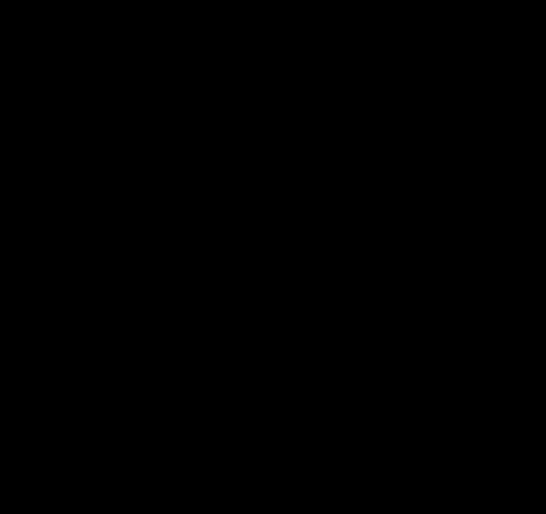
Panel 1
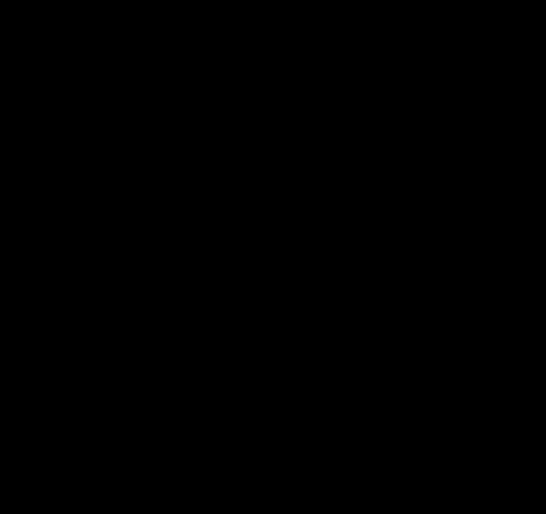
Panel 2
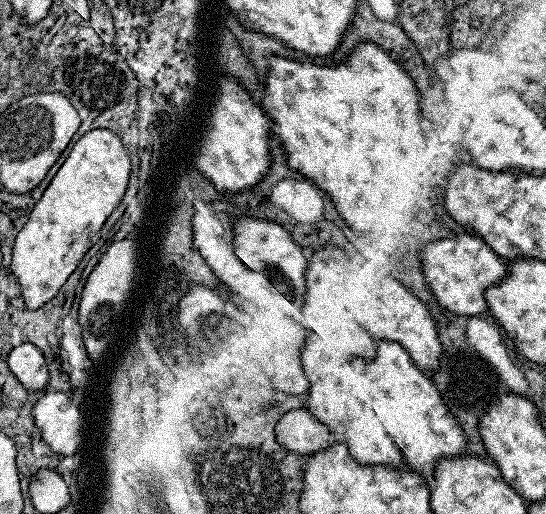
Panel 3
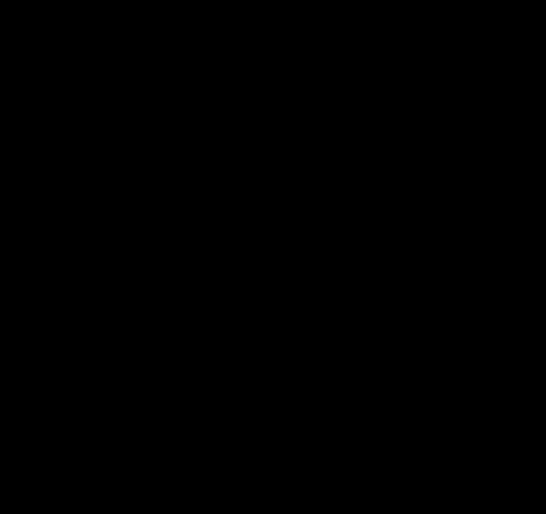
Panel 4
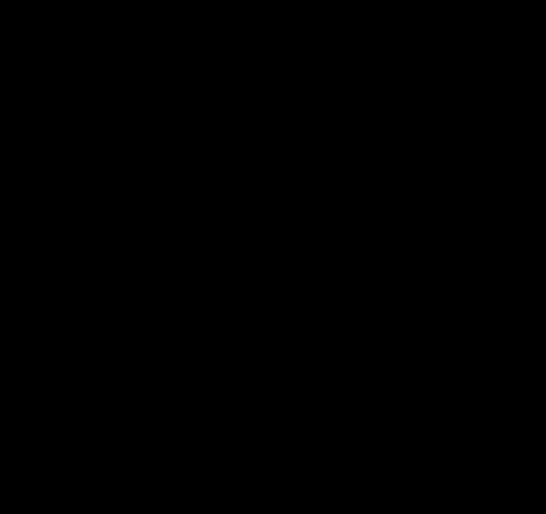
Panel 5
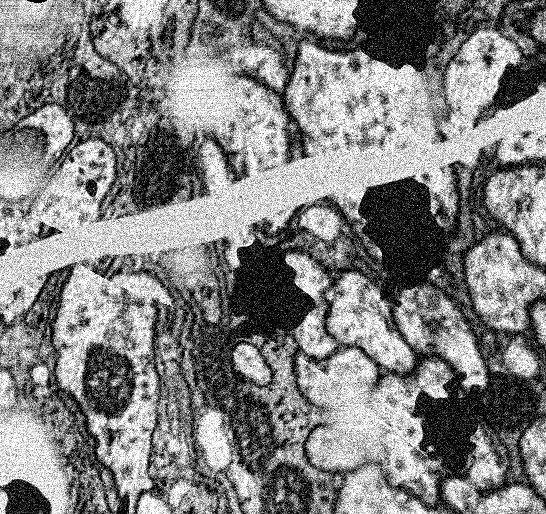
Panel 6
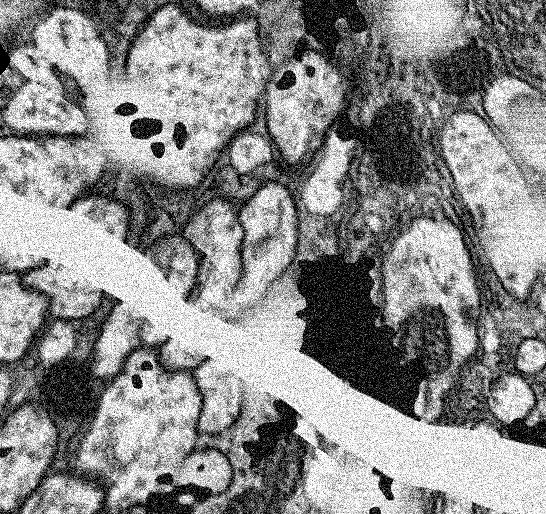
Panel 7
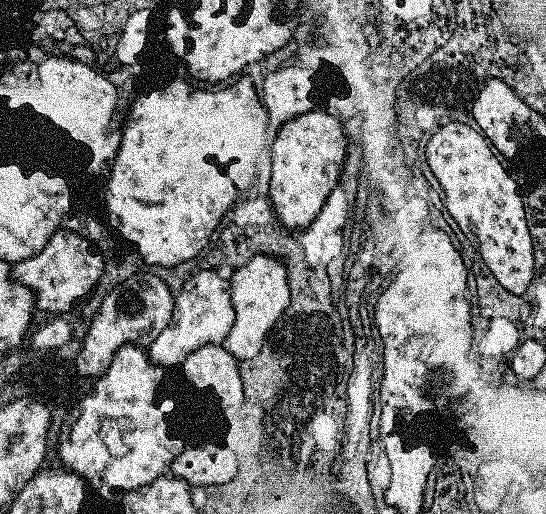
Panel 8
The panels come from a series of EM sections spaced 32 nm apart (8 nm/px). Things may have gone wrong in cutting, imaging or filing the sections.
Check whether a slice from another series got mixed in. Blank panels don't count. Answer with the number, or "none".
none

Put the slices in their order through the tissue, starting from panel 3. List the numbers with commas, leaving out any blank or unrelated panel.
3, 7, 6, 8

